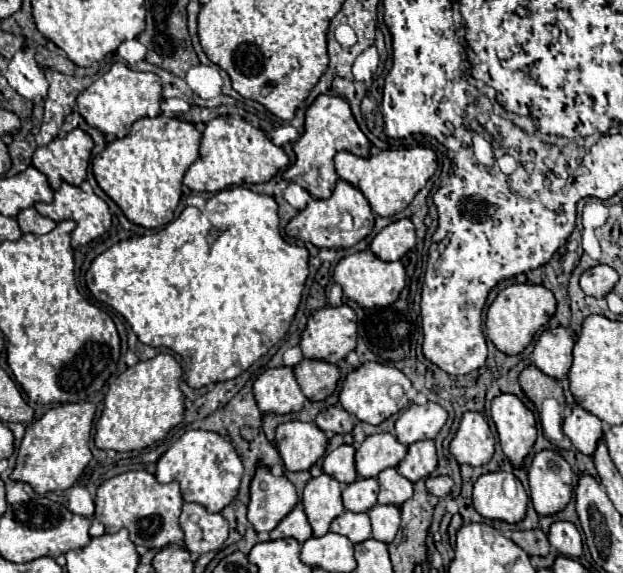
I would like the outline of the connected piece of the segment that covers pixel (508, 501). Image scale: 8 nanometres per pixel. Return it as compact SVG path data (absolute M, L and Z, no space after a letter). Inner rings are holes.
M513 472L481 474L473 486L473 506L491 520L519 522L525 516L527 492Z

